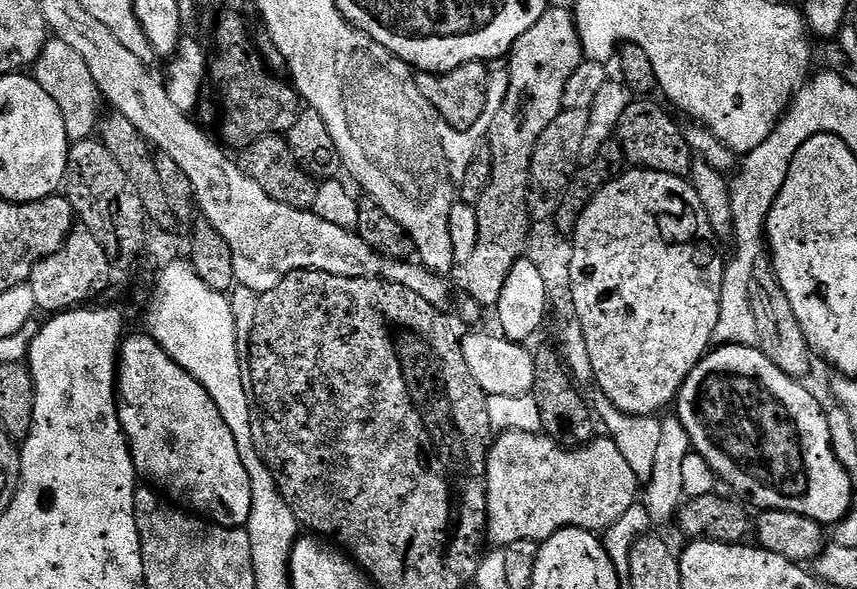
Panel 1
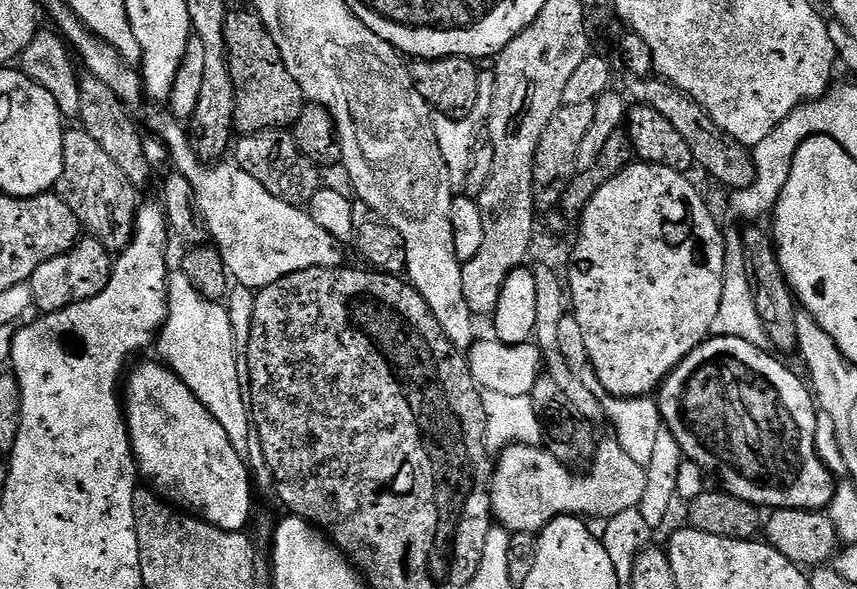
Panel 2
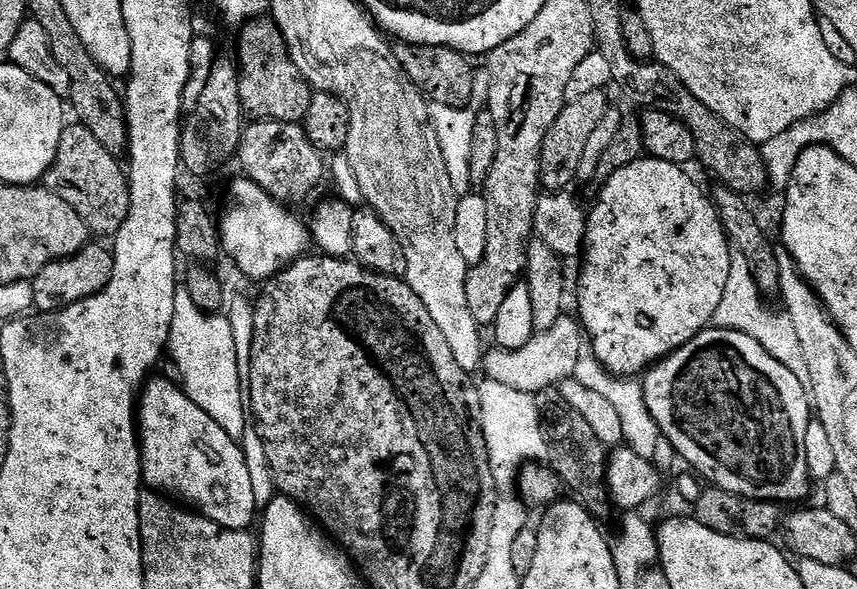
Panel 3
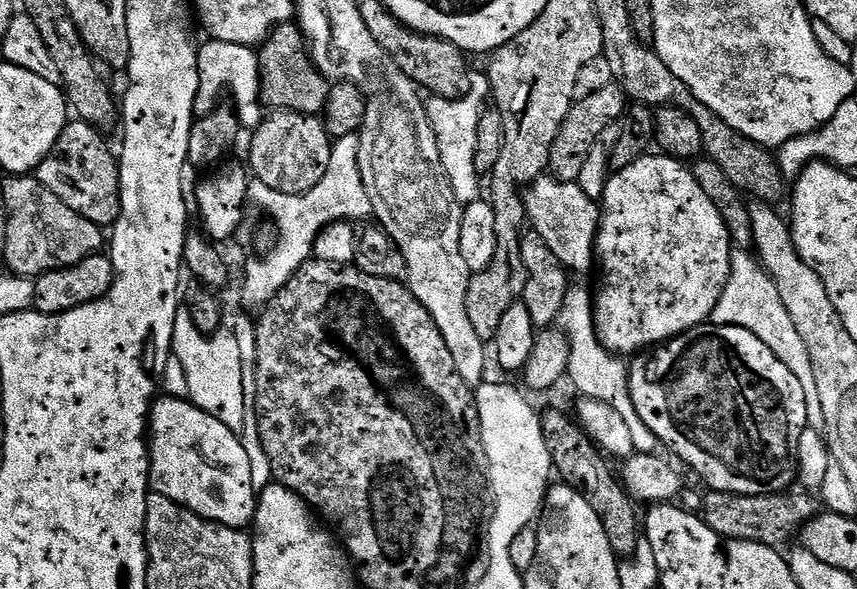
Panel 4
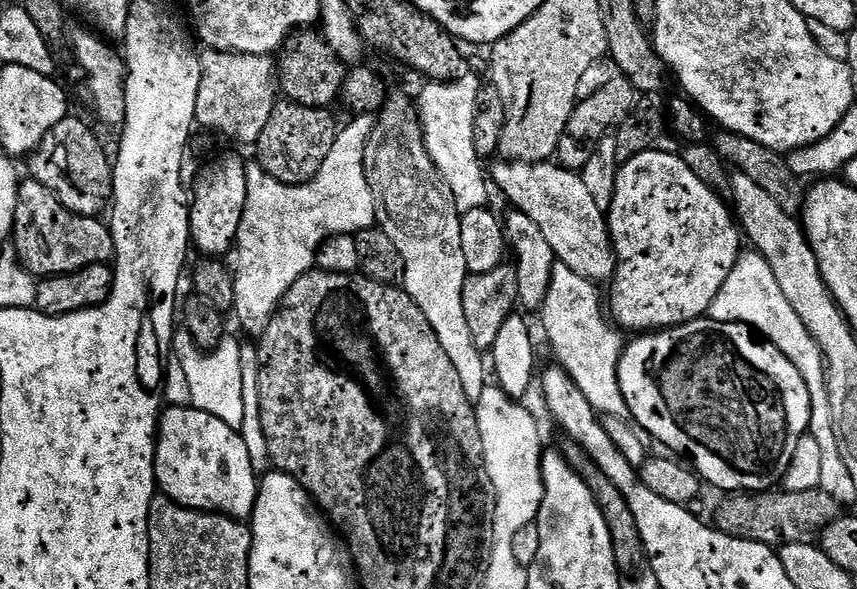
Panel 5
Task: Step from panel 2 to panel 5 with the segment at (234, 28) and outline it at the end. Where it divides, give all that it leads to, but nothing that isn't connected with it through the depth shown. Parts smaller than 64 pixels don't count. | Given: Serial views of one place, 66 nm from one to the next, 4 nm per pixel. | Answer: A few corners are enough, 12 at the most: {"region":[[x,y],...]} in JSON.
{"region":[[316,30],[278,53],[278,88],[291,103],[331,109],[346,68]]}

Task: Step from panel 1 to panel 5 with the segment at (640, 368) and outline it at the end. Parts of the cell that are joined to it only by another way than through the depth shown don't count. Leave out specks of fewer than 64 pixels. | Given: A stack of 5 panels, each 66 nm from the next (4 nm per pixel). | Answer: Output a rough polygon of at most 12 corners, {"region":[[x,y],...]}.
{"region":[[675,151],[620,164],[606,308],[647,334],[707,317],[742,251]]}

